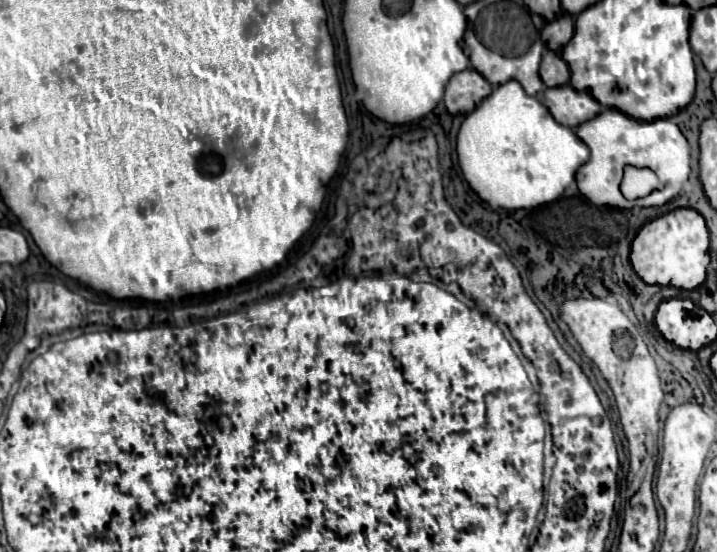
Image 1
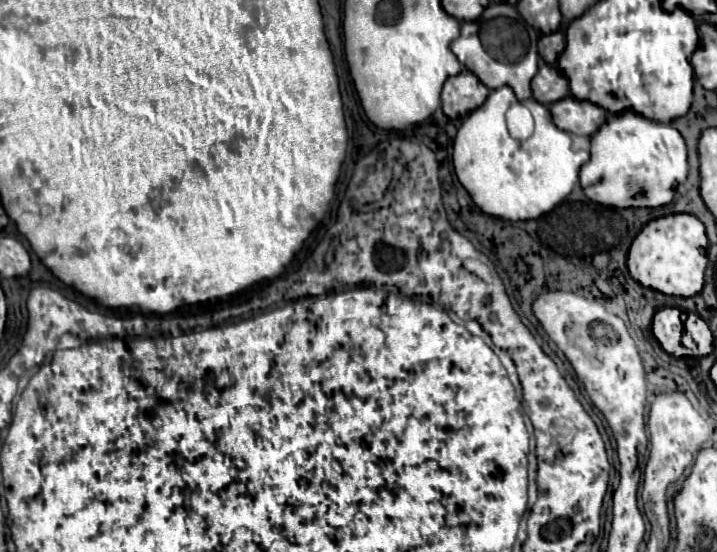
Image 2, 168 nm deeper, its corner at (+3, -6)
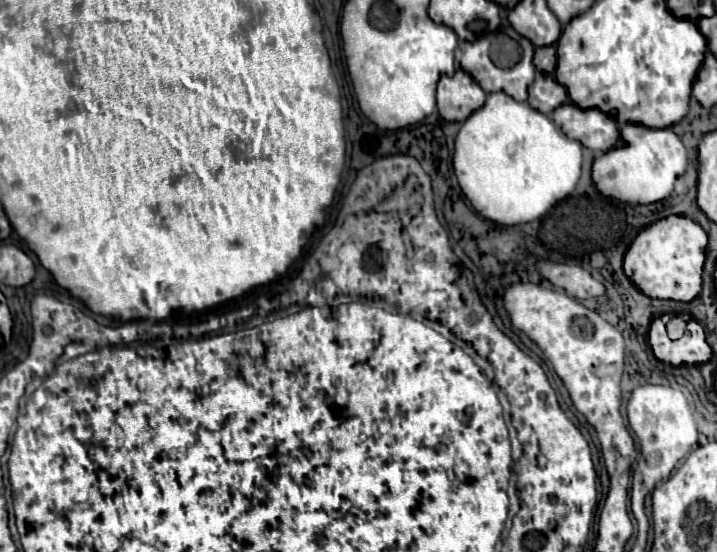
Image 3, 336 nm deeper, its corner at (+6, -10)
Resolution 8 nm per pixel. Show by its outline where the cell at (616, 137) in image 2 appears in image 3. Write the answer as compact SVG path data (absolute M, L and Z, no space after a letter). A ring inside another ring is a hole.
M629 123L621 127L621 141L621 147L607 151L593 163L593 183L603 195L625 203L657 203L669 198L678 178L692 170L687 149L671 127L661 131Z

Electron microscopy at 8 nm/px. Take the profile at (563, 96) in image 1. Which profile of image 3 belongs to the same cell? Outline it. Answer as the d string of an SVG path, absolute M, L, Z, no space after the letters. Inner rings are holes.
M565 103L553 111L551 119L569 139L579 141L583 147L593 151L605 153L621 141L619 125L599 109L581 109Z

